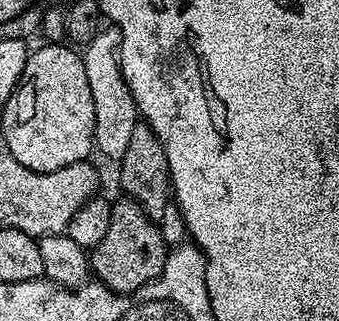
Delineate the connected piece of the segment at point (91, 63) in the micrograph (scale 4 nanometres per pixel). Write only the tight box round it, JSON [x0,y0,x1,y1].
[83,25,139,161]

